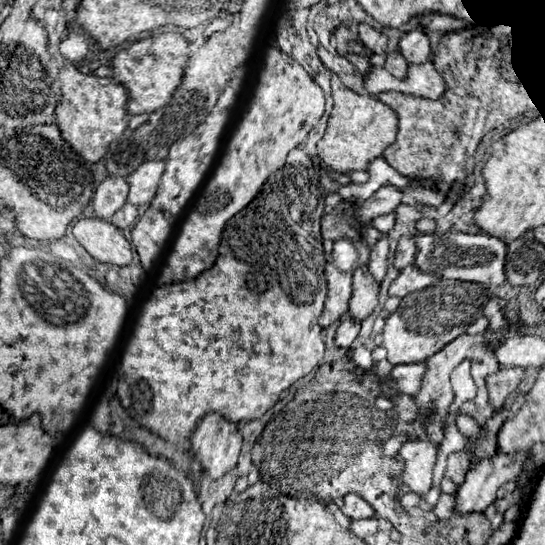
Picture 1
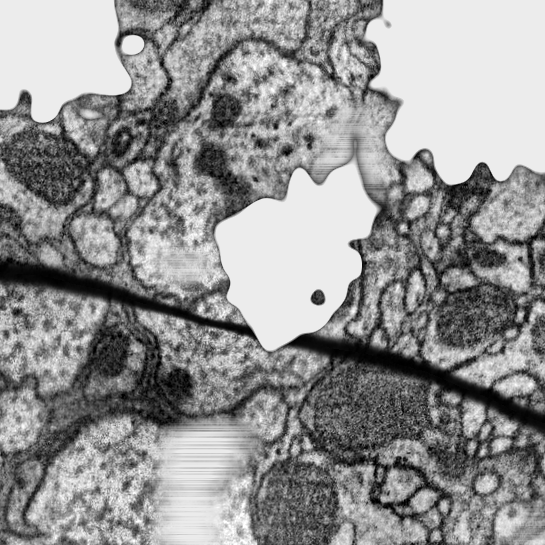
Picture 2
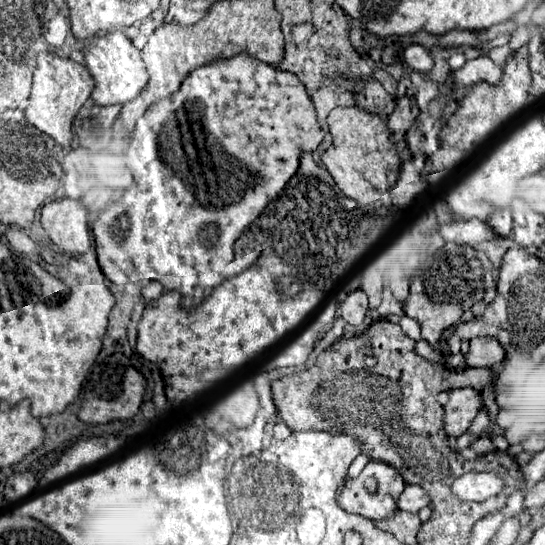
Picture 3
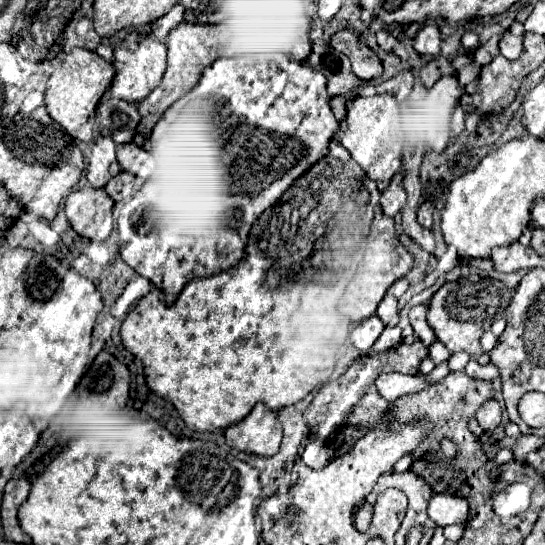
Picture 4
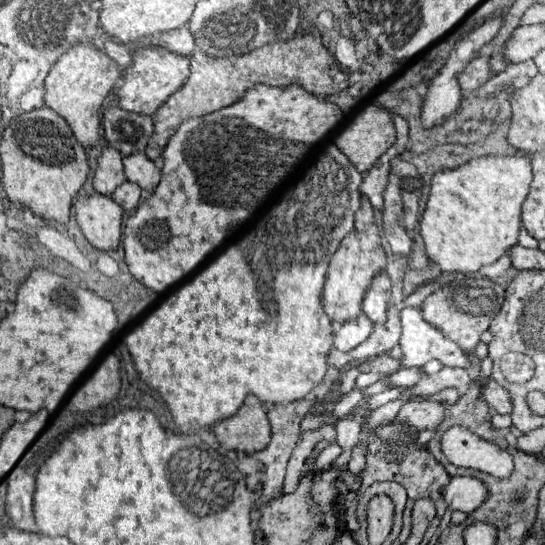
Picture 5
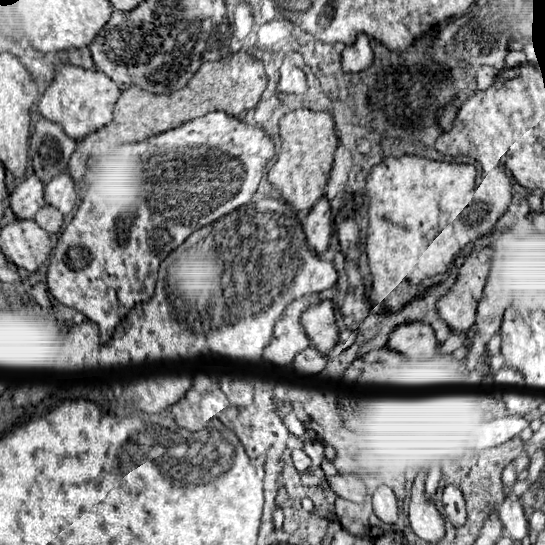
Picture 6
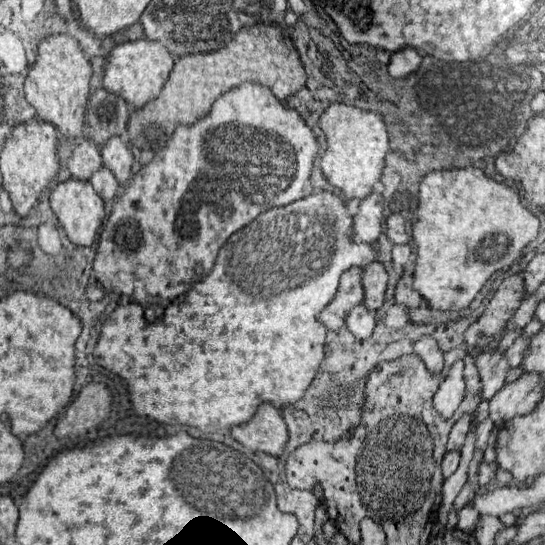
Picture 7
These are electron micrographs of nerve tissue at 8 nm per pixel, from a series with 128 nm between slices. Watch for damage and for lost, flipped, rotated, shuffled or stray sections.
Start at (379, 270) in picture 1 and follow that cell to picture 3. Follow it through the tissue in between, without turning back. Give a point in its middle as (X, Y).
(399, 285)

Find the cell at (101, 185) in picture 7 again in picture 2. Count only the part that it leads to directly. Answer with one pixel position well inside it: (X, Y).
(126, 208)

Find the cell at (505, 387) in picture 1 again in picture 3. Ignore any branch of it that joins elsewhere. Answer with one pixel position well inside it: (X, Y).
(394, 407)

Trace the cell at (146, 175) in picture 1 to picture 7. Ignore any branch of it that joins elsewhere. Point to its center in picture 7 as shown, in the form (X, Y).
(117, 156)

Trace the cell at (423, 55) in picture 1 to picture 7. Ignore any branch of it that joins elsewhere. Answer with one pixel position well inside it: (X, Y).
(403, 64)

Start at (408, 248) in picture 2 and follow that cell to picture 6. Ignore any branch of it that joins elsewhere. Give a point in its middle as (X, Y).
(290, 339)

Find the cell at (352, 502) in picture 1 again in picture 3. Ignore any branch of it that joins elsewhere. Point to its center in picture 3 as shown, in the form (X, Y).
(355, 498)

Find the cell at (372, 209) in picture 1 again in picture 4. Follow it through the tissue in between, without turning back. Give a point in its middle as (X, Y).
(393, 200)

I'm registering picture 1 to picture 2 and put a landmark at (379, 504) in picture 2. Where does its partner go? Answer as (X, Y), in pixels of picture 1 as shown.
(332, 525)

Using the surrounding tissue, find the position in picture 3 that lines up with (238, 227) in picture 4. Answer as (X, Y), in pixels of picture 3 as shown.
(215, 247)

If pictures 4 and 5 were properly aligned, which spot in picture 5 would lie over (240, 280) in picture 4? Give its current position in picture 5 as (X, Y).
(223, 265)

